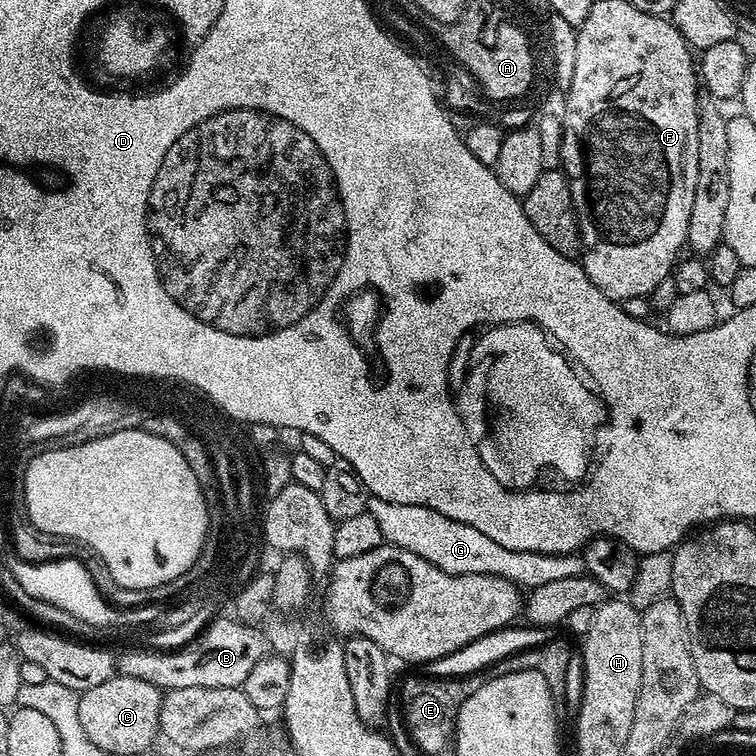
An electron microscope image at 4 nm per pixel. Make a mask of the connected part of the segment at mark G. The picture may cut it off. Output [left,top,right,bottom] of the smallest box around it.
[366,496,586,590]

